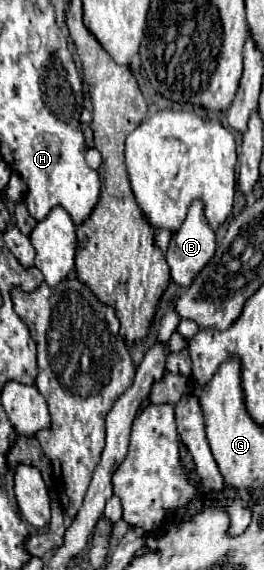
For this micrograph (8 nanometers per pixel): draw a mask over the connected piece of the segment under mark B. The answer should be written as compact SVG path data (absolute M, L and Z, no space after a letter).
M193 202L185 222L171 236L165 252L171 268L171 280L179 286L191 286L193 278L215 254L215 232L209 228L203 216L201 202Z

